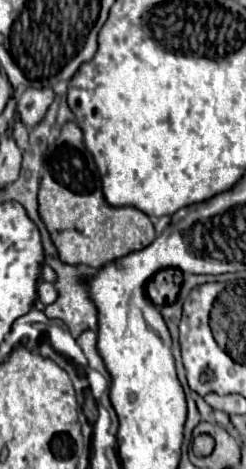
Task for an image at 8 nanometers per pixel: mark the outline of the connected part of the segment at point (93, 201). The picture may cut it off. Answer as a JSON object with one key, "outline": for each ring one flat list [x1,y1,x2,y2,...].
{"outline":[[66,123,60,131,60,137,56,139,58,147,48,161,46,161,46,171,42,175,40,181,40,191,38,191,38,213,40,219,44,221,52,243,58,249,58,257,62,263,68,265,88,265,94,269,104,267,110,261,116,261,118,257,124,257,126,253,132,251,140,251,144,247,148,247,154,239,154,225,148,219,148,215,144,215,142,211,134,209,134,207,112,207,106,203,106,199,102,197,102,187,100,187,100,175,96,171,94,159,92,155,84,149,84,141,82,141,82,131,78,129,76,123]]}

